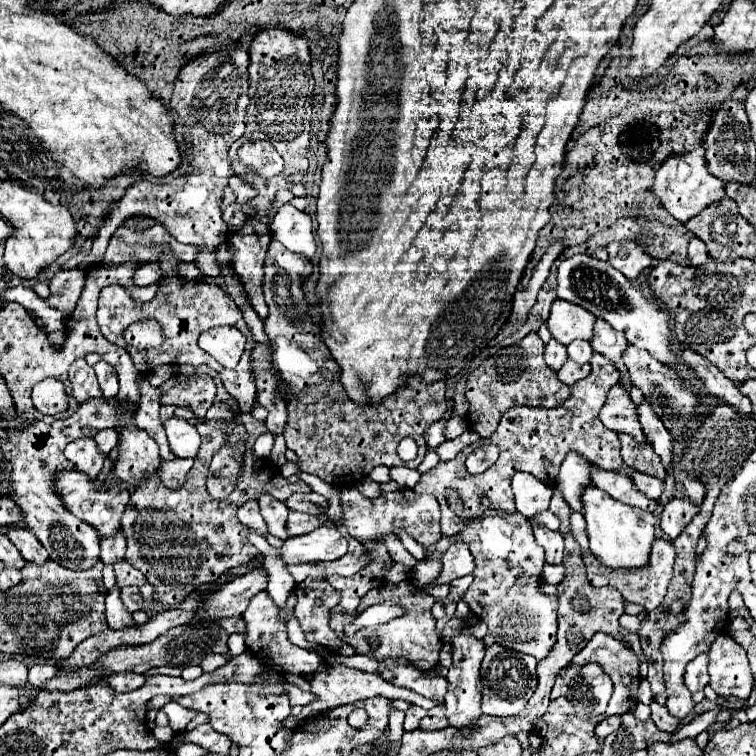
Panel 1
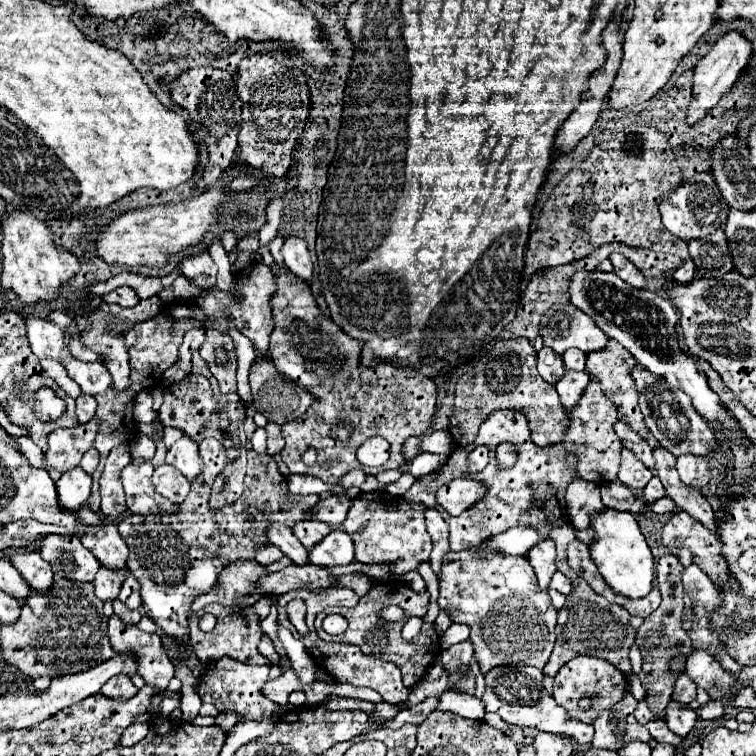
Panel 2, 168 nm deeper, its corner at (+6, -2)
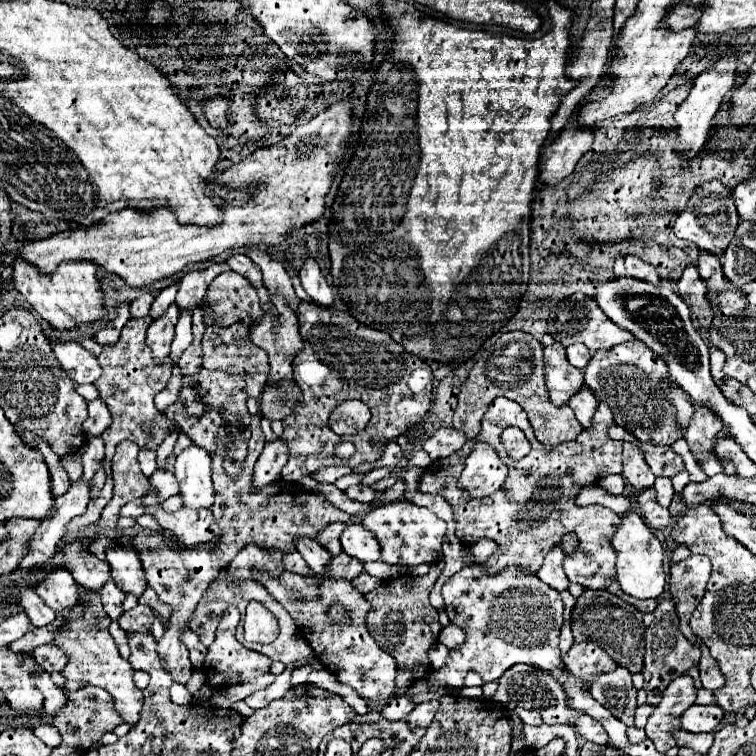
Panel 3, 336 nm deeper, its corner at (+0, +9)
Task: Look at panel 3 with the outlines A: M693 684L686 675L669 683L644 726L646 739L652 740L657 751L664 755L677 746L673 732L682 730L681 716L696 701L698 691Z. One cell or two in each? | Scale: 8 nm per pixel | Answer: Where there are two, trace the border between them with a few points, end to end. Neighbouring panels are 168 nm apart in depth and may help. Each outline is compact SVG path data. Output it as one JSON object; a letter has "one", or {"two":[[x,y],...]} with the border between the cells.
{"A":"one"}

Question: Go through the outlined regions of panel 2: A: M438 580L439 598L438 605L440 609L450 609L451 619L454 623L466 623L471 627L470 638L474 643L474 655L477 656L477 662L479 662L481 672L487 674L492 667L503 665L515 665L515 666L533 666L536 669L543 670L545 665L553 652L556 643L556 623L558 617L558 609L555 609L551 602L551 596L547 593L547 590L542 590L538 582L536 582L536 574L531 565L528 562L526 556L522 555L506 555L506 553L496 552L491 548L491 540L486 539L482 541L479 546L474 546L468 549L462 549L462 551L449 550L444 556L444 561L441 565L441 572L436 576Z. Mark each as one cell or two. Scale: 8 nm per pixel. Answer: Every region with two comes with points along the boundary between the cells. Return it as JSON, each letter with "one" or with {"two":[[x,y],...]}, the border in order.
{"A":"one"}

